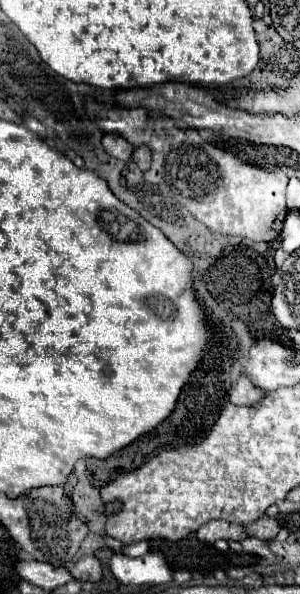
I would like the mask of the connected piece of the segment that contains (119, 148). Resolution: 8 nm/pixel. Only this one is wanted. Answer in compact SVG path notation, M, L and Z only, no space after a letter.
M104 134L102 138L102 146L106 148L106 152L118 160L130 162L132 158L132 150L134 146L130 142L126 142L122 136L114 136L114 134Z

